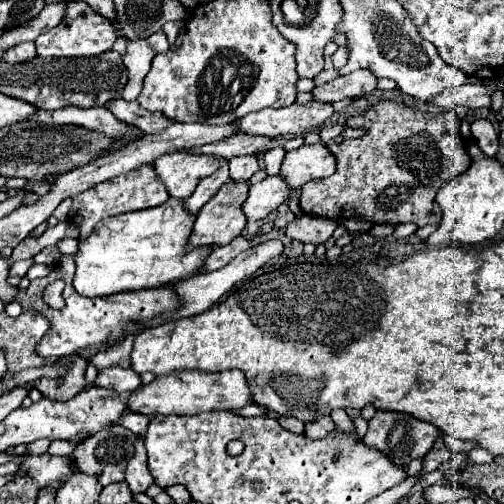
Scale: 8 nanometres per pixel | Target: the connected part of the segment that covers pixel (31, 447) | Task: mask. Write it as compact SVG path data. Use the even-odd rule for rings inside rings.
M41 438L41 440L35 440L35 442L27 444L27 452L25 452L25 456L33 456L33 454L39 456L39 454L45 454L51 442L53 442L53 440L49 440L49 438Z

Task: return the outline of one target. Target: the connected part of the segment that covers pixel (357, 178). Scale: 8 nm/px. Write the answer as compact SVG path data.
M385 100L373 106L363 116L357 116L357 126L365 126L369 128L369 132L359 140L339 140L327 144L327 148L333 152L337 160L337 170L329 178L313 180L307 186L303 186L301 194L303 212L331 220L345 220L357 214L375 224L385 224L387 218L403 218L403 222L391 222L391 224L405 224L405 222L415 222L417 226L439 224L441 208L435 206L435 192L441 188L441 184L465 172L471 164L467 148L461 140L459 118L455 116L455 112L431 114L413 110L399 102Z

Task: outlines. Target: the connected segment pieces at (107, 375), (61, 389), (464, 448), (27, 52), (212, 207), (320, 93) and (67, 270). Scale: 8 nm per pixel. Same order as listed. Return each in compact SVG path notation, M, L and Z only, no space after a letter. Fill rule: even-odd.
M111 366L109 370L103 370L97 374L93 386L109 388L115 392L133 392L137 386L141 386L141 378L133 368Z
M75 358L75 362L71 362L69 372L63 378L57 378L57 380L39 378L33 384L49 400L69 400L75 394L79 394L81 390L85 390L85 386L87 386L85 370L87 370L87 360Z
M443 436L445 438L445 446L451 450L451 452L469 452L471 448L475 448L477 444L475 442L465 442L465 440L459 440L455 436Z
M21 42L21 44L5 50L3 60L9 62L9 64L13 64L13 62L25 62L25 60L35 58L35 54L37 54L37 52L35 52L35 44L33 44L33 42Z
M227 182L199 212L191 236L189 236L189 250L193 248L201 248L201 246L227 246L233 238L237 238L241 234L241 230L245 228L247 220L243 216L241 204L245 202L249 192L249 182Z
M355 70L347 76L339 76L333 82L327 82L323 86L315 86L311 90L313 100L317 102L337 102L343 98L355 98L365 96L375 90L377 78L369 70Z
M61 256L61 260L57 262L57 266L53 268L53 272L45 278L37 278L31 280L27 290L19 290L17 296L13 300L17 300L21 304L23 310L35 310L37 314L43 314L51 328L43 334L41 342L37 342L35 350L39 356L43 358L61 358L61 356L69 356L75 354L79 350L83 350L89 344L97 344L97 342L105 342L105 340L113 340L117 338L117 334L121 334L123 326L127 322L147 322L153 316L159 316L163 312L171 312L177 308L177 294L173 292L173 288L153 288L153 290L135 290L135 292L121 292L121 294L111 294L111 296L101 296L101 298L85 298L79 296L73 288L73 274L75 274L75 264L73 264L73 256ZM53 280L65 280L65 290L63 290L63 300L65 300L65 308L61 310L53 310L47 308L47 304L43 302L43 290L47 284L51 284Z

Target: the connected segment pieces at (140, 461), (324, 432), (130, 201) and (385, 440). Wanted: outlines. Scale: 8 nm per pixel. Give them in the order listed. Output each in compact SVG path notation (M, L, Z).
M137 436L137 446L135 446L135 454L133 458L129 460L129 466L127 466L127 472L125 472L125 480L131 488L131 492L145 492L151 484L153 484L153 478L149 474L149 468L147 468L147 450L143 446L143 438Z
M330 416L305 424L304 434L311 439L320 439L328 436L336 429L336 425Z
M153 164L149 166L139 166L137 170L131 170L127 174L121 174L117 178L109 178L107 182L99 182L91 186L89 190L73 196L73 208L69 212L69 222L73 222L79 228L81 238L87 238L95 224L101 222L103 218L125 214L125 212L135 212L135 210L145 210L153 206L161 206L169 200L169 194L165 190L165 184L157 178Z
M377 410L373 420L369 422L369 430L367 430L363 442L369 448L377 448L379 452L383 452L397 466L407 466L411 460L423 458L433 448L433 442L437 440L439 434L441 432L435 426L431 426L429 422L421 422L409 414L395 414L395 412Z

